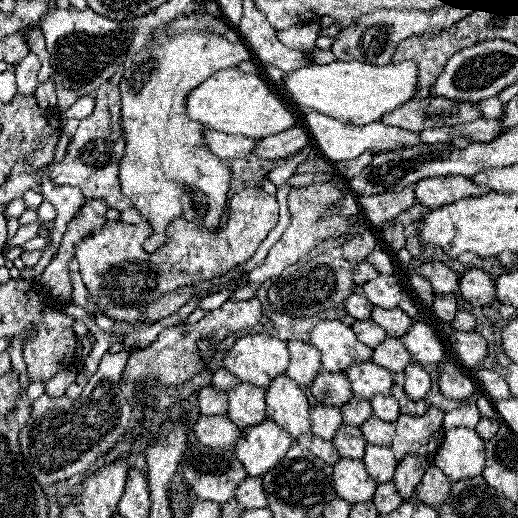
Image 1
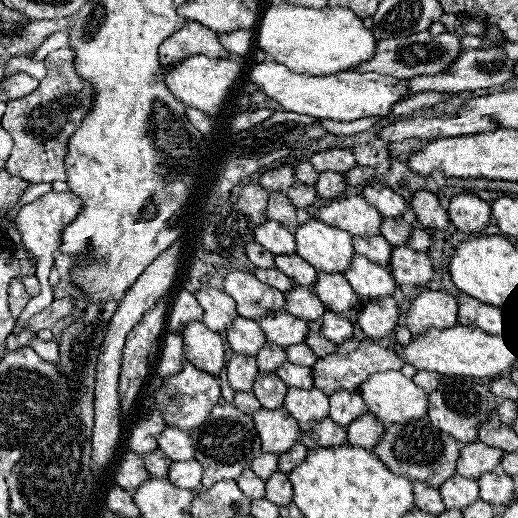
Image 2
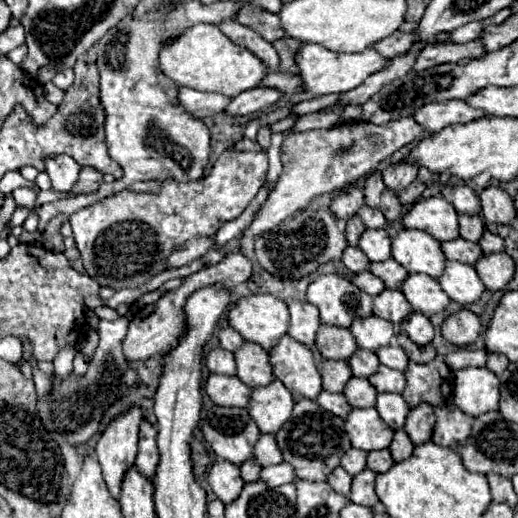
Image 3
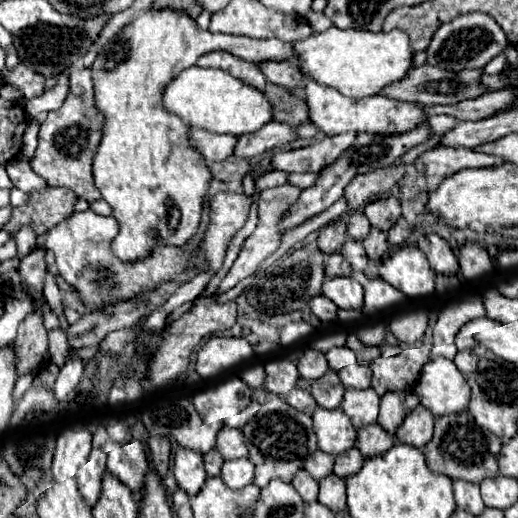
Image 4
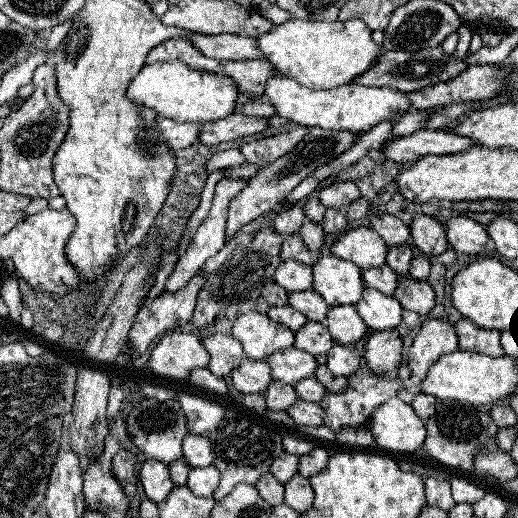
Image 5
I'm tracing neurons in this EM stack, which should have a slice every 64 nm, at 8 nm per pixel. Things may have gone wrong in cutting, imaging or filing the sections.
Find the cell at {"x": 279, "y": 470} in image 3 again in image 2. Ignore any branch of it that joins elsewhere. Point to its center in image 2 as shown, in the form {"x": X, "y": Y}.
{"x": 187, "y": 475}

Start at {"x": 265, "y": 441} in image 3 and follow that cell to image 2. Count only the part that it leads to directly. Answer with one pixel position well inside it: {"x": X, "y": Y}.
{"x": 176, "y": 445}

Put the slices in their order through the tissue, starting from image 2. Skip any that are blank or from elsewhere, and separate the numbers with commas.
2, 5, 4, 1, 3

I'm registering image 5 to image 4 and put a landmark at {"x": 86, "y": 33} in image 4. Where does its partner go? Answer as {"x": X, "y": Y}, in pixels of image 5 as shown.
{"x": 41, "y": 34}

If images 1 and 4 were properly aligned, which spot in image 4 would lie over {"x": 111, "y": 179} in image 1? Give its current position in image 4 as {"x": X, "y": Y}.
{"x": 83, "y": 170}

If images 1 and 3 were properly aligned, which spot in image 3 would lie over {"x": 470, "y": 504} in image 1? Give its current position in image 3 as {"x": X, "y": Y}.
{"x": 486, "y": 437}

